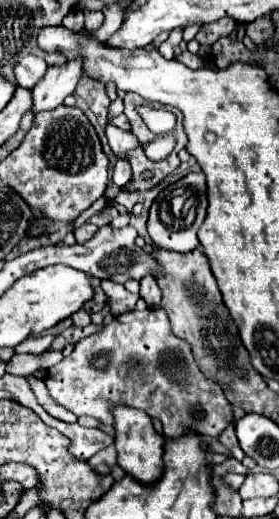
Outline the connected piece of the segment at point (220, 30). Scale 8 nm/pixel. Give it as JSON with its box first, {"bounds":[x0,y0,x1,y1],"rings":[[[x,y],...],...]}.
{"bounds":[194,17,246,45],"rings":[[[224,17],[214,23],[206,23],[200,27],[198,35],[194,37],[200,45],[212,45],[222,37],[228,37],[234,33],[234,27],[246,27],[246,23],[236,23],[232,17]]]}

